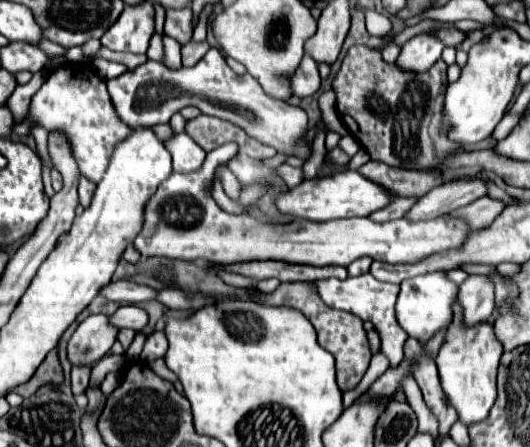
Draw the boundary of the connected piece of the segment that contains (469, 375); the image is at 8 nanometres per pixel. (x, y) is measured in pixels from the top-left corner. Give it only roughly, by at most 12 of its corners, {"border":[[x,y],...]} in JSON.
{"border":[[462,305],[436,355],[462,423],[486,419],[504,351],[492,323],[464,327]]}

